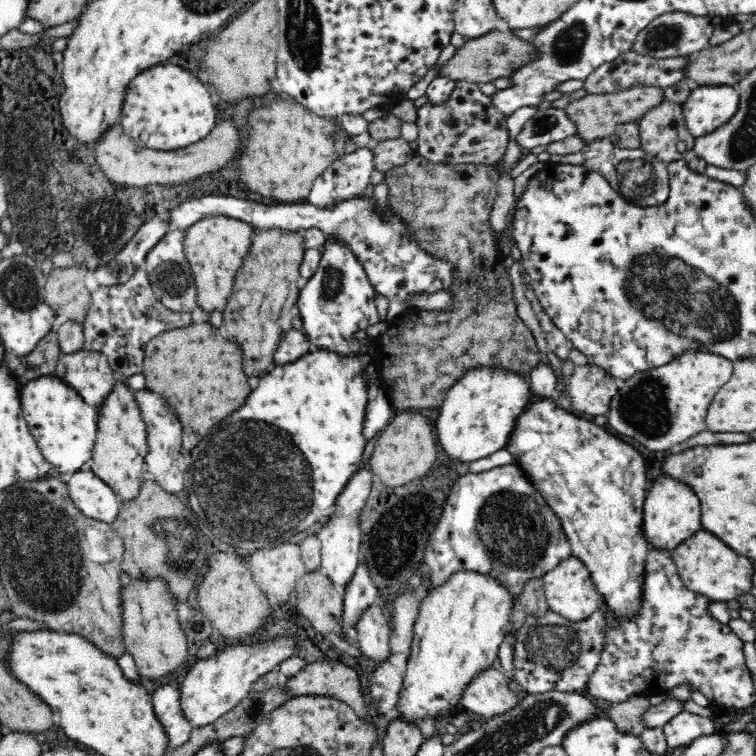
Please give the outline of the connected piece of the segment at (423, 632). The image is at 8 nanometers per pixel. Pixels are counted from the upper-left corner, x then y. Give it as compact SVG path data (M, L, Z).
M468 569L452 571L448 582L424 593L412 625L411 653L400 690L400 700L395 707L397 714L406 721L415 723L416 719L427 713L435 718L446 710L452 710L451 714L454 715L465 711L459 704L461 692L482 667L491 665L492 660L498 656L498 646L510 629L514 604L516 595L492 573Z

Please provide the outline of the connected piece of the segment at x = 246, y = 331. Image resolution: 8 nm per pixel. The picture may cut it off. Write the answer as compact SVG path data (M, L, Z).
M253 227L248 252L236 269L224 314L226 336L240 342L248 376L274 364L273 352L291 330L290 309L300 293L298 278L305 253L304 233L280 227Z

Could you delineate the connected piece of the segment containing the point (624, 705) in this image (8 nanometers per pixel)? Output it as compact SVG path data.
M634 694L624 702L613 703L608 710L608 715L620 731L641 736L644 729L648 727L644 717L650 706L649 698Z

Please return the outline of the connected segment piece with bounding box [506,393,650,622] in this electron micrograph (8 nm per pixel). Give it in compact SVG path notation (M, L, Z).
M532 394L532 404L522 412L512 434L508 449L520 468L560 519L573 555L589 570L595 589L603 598L605 611L612 618L632 620L642 608L642 590L645 584L645 562L650 549L644 532L643 502L648 480L644 459L638 449L625 443L595 423L569 413L548 399Z

